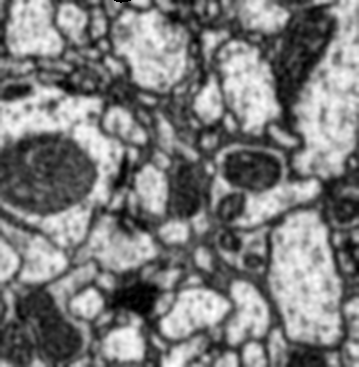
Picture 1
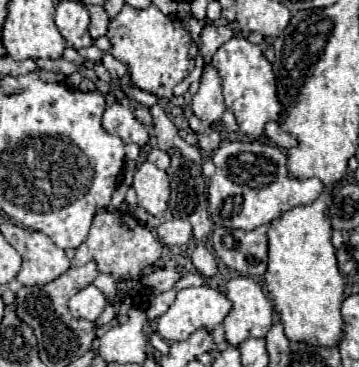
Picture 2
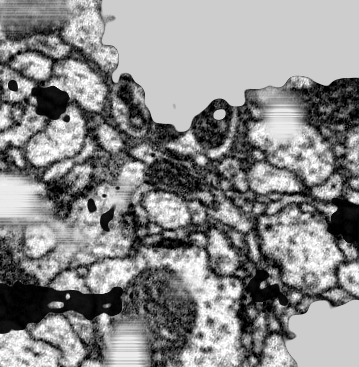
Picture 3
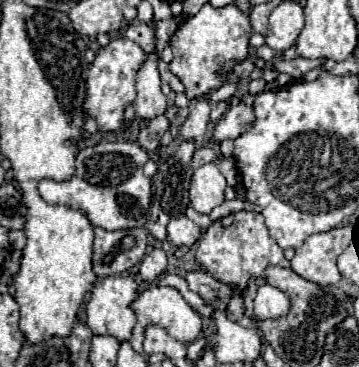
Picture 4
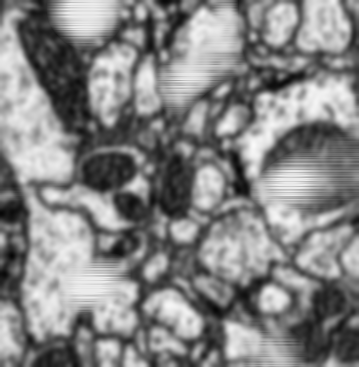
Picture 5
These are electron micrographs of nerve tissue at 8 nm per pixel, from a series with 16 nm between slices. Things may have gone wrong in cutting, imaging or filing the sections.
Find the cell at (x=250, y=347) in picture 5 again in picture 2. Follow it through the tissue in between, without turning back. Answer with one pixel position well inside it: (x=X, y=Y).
(x=125, y=343)

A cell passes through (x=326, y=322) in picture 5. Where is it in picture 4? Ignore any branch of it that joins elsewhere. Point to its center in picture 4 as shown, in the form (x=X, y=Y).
(x=298, y=338)

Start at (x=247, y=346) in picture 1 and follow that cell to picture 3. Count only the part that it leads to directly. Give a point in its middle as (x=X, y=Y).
(x=32, y=64)

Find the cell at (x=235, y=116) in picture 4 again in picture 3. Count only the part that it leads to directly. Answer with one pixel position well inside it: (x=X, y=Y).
(x=223, y=257)

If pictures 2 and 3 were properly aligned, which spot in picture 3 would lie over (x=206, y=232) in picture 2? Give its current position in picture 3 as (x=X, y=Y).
(x=139, y=145)

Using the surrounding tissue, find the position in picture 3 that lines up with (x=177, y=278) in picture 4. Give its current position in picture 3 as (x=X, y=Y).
(x=88, y=156)

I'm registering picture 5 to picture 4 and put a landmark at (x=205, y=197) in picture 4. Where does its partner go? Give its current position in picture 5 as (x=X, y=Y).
(x=205, y=196)

